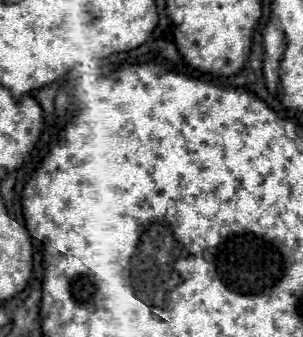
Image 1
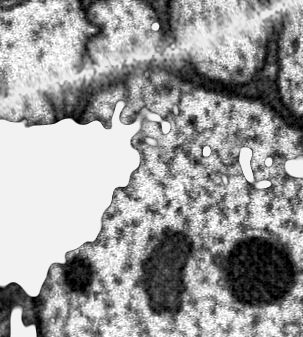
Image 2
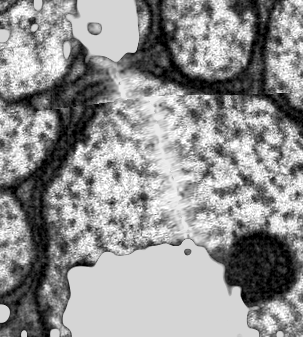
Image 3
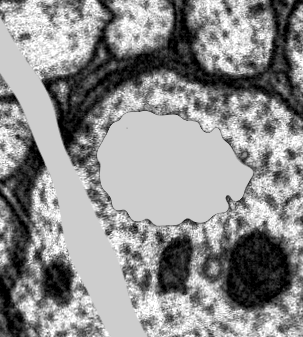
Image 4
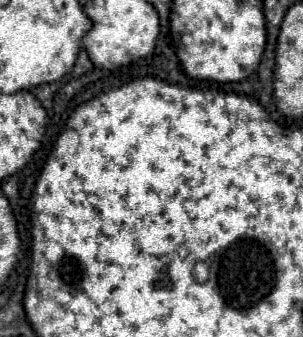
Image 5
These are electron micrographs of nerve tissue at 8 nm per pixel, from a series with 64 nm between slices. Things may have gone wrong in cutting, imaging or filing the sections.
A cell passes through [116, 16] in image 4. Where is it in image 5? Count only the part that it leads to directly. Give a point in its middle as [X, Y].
[126, 27]

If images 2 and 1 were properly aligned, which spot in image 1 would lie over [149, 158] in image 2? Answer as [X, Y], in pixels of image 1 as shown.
[136, 149]

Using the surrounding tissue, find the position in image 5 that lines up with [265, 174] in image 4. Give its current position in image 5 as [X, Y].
[250, 181]

